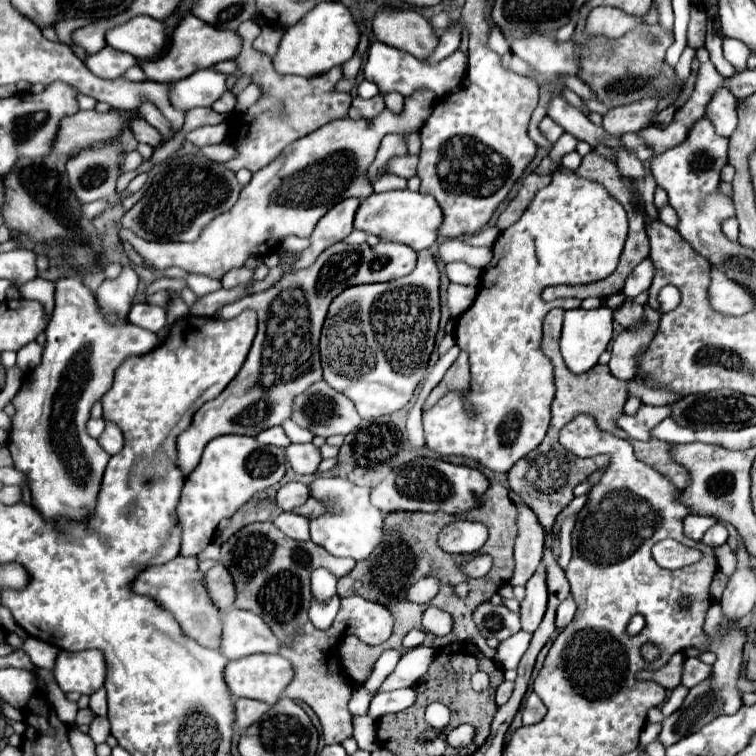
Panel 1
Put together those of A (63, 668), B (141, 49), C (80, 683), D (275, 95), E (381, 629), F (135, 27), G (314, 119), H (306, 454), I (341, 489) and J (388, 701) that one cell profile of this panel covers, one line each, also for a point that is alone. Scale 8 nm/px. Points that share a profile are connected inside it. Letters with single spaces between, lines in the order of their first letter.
A C
B F
D G
E
H
I
J

